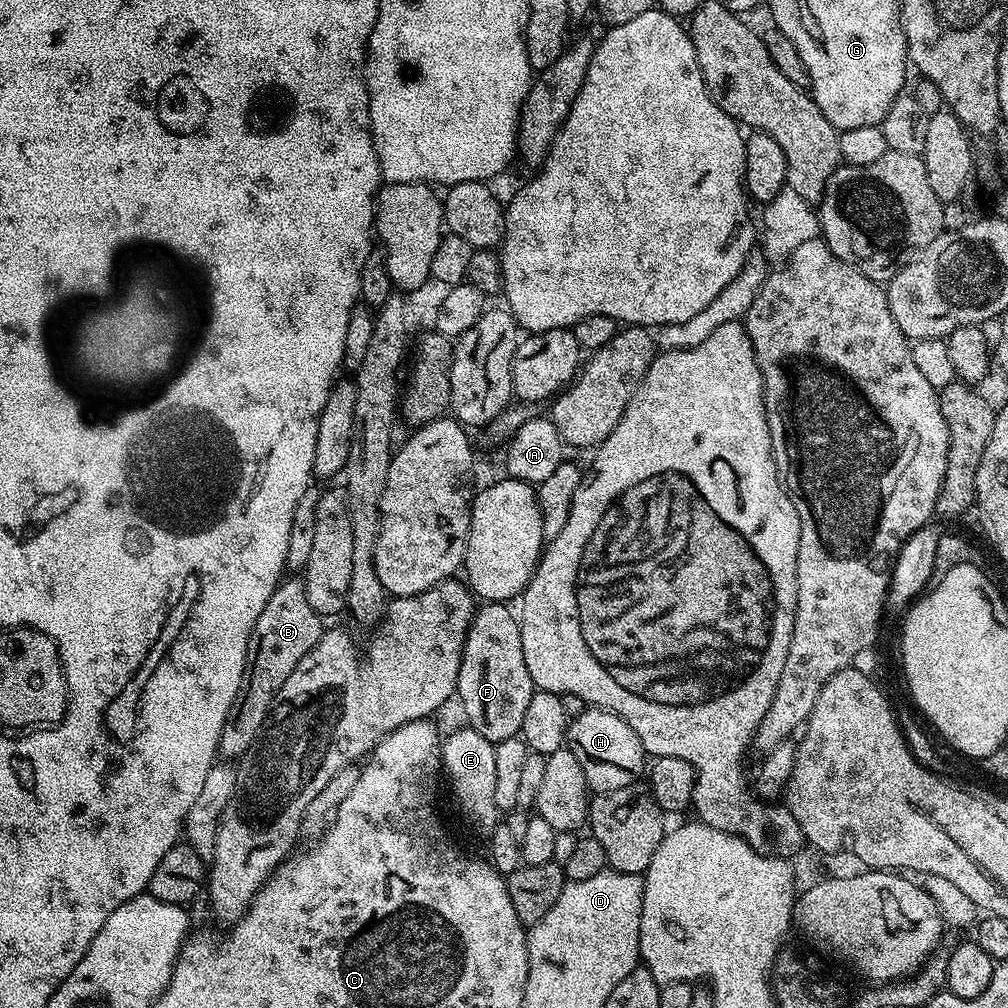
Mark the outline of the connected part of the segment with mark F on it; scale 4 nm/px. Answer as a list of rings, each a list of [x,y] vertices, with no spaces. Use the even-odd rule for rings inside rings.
[[[488,602],[480,607],[475,609],[464,643],[456,696],[470,727],[491,744],[498,745],[506,738],[520,736],[522,718],[526,718],[534,685],[522,654],[522,630],[517,613],[513,609],[511,612],[508,609],[511,607],[504,602]]]

